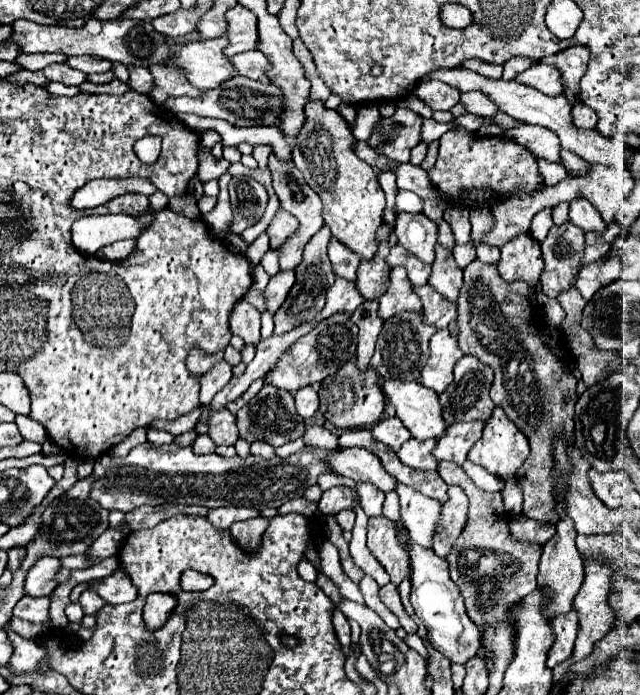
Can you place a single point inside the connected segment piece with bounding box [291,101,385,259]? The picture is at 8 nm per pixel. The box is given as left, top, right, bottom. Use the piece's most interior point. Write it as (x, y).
(353, 203)

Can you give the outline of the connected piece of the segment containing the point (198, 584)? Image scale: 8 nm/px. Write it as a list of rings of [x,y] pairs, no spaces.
[[[183,571],[181,575],[181,587],[185,587],[185,591],[203,591],[203,589],[209,589],[213,585],[213,577],[209,575],[203,575],[199,571]]]

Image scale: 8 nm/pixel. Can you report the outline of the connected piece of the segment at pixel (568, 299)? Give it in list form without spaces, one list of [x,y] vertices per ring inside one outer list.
[[[571,289],[557,297],[557,301],[565,309],[565,319],[561,325],[563,337],[575,357],[575,363],[583,375],[585,385],[595,385],[607,379],[611,373],[621,369],[621,355],[617,351],[599,351],[591,333],[581,327],[581,311],[587,301],[579,295],[579,291]]]

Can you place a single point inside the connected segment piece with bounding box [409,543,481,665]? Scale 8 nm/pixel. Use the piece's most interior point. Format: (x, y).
(437, 602)

